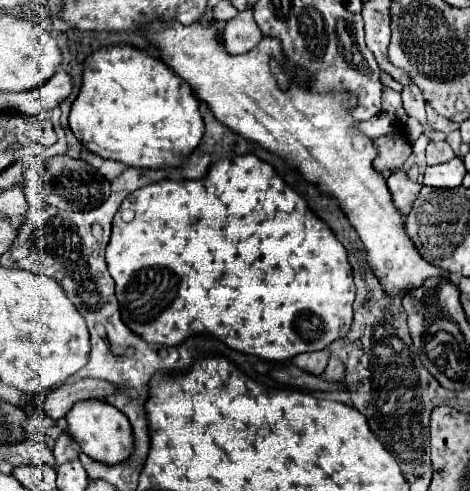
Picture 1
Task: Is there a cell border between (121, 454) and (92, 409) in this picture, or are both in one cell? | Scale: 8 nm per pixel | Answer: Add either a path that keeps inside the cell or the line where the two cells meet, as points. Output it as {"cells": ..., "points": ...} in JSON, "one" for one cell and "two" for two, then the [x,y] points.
{"cells":"one","points":[[89,417]]}

